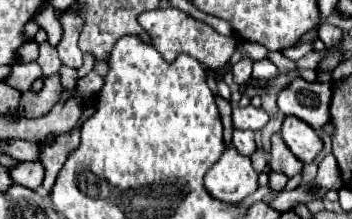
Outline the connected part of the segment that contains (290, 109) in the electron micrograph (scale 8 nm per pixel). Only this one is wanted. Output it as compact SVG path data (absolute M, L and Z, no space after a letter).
M294 79L288 89L280 91L278 107L284 115L292 115L308 123L312 129L320 129L330 121L330 83L308 83Z

